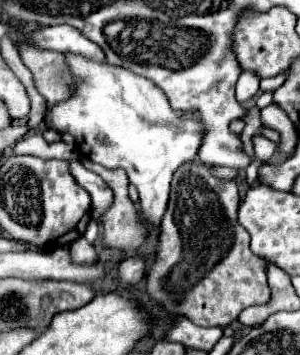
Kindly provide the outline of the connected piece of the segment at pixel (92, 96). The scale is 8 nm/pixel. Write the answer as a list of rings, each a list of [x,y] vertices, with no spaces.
[[[64,53],[64,65],[74,77],[74,93],[48,109],[46,125],[58,133],[70,133],[78,141],[78,153],[108,169],[124,169],[140,193],[144,223],[158,229],[166,213],[174,171],[196,157],[202,143],[202,123],[182,119],[170,109],[166,95],[146,77],[130,73],[106,61],[90,61],[76,53]]]

